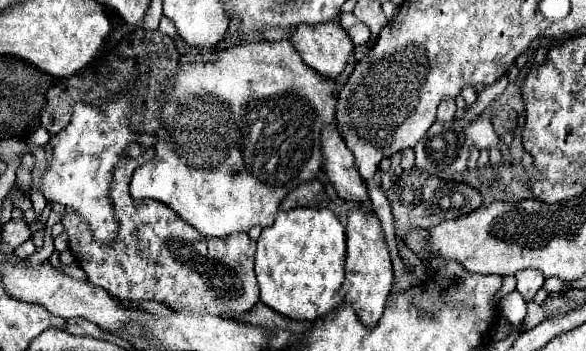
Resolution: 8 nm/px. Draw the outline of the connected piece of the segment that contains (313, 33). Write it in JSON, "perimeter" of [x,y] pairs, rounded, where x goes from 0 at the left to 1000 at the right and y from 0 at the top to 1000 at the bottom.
{"perimeter":[[[549,66],[549,71],[509,71],[495,105],[502,134],[512,145],[526,191],[543,202],[553,219],[573,225],[604,145],[604,123],[590,83],[580,66]]]}

